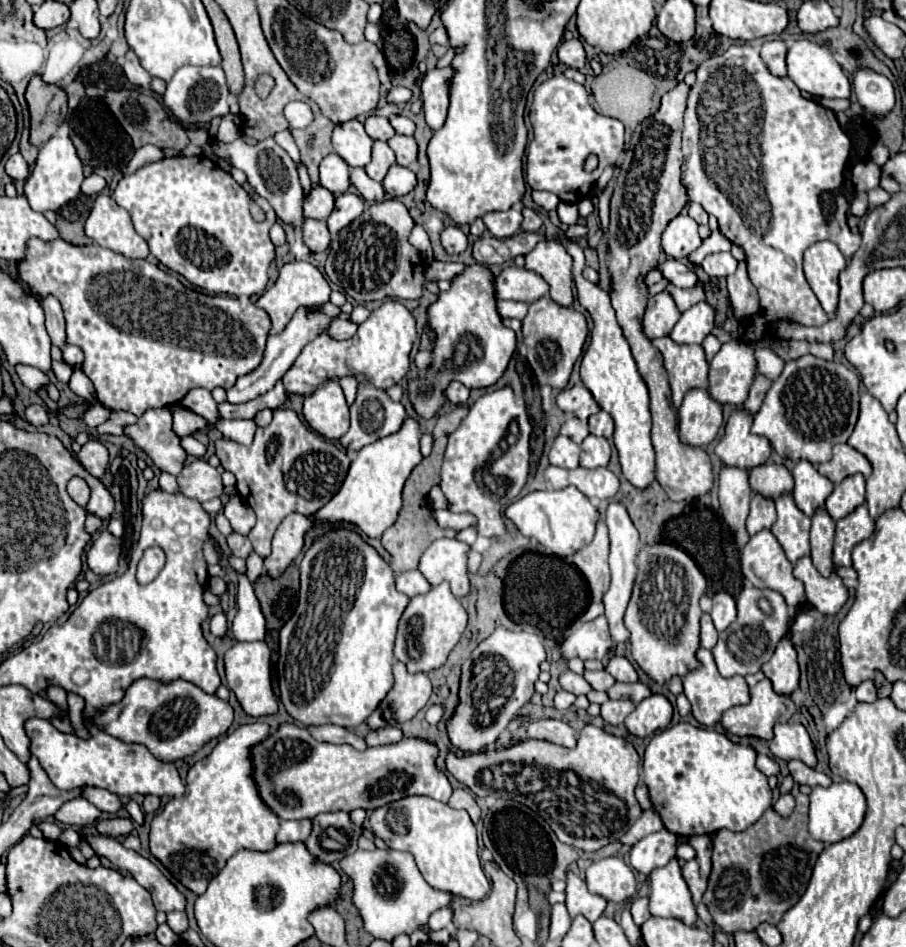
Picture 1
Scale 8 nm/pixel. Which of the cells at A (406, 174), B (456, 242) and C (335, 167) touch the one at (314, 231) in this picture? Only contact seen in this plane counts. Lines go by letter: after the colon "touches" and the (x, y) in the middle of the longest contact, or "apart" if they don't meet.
A: apart
B: apart
C: apart

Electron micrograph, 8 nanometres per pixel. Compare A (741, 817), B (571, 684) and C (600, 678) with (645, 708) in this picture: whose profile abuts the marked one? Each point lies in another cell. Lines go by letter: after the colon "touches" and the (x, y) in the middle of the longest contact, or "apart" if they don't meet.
A: touches (658, 730)
B: apart
C: apart

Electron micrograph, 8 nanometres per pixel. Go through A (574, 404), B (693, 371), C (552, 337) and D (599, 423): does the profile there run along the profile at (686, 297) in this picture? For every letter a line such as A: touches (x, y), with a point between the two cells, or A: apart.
A: apart
B: apart
C: apart
D: apart

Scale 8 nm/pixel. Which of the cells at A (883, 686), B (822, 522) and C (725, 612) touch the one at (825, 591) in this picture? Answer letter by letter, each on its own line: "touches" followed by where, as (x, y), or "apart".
A: apart
B: touches (818, 569)
C: apart

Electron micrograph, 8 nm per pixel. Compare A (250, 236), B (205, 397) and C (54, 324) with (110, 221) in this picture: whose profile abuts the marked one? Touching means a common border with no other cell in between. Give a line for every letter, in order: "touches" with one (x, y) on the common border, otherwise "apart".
A: touches (132, 223)
B: apart
C: apart

